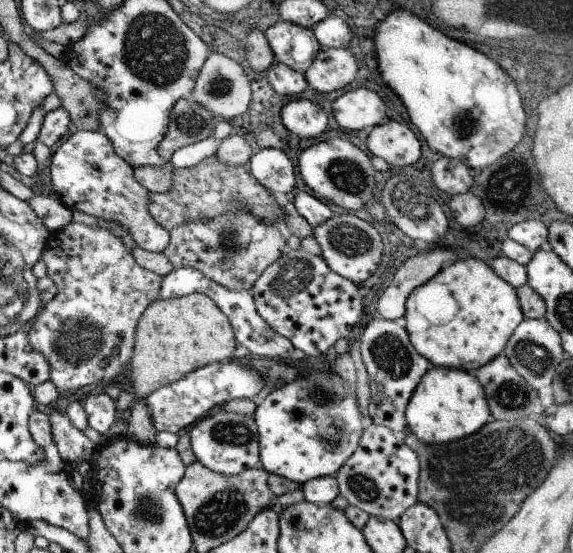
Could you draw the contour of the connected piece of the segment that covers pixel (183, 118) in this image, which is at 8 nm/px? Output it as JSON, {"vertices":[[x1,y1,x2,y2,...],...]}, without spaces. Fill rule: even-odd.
{"vertices":[[193,100,177,101,169,131,160,143,162,159,168,162,178,149,213,136,216,128,217,119,210,109,198,105]]}

